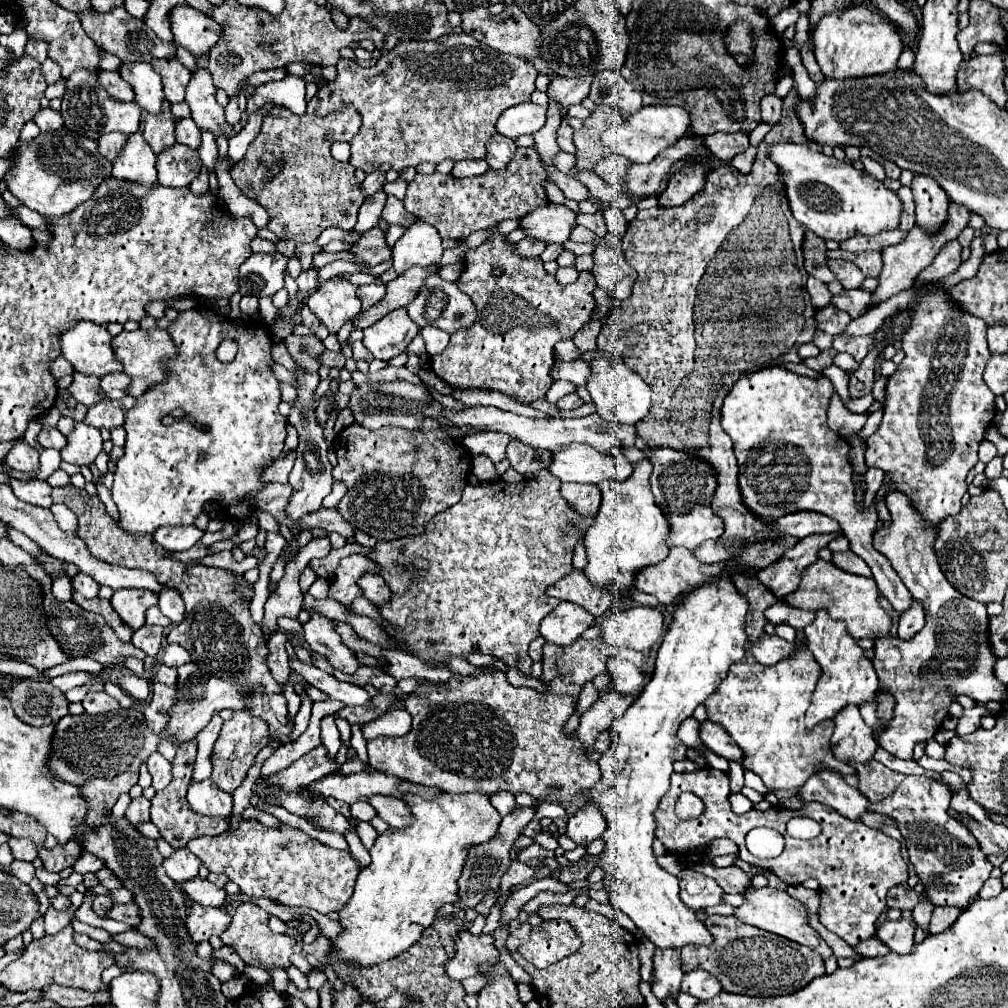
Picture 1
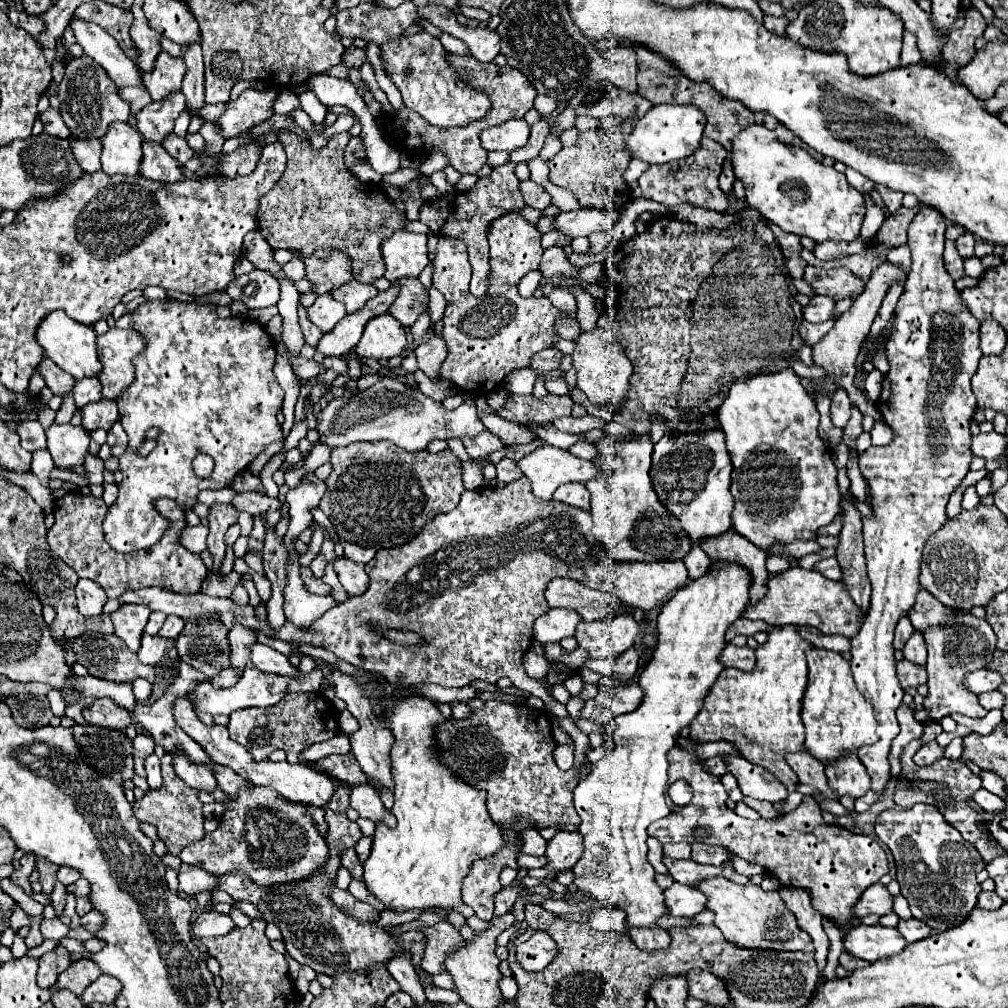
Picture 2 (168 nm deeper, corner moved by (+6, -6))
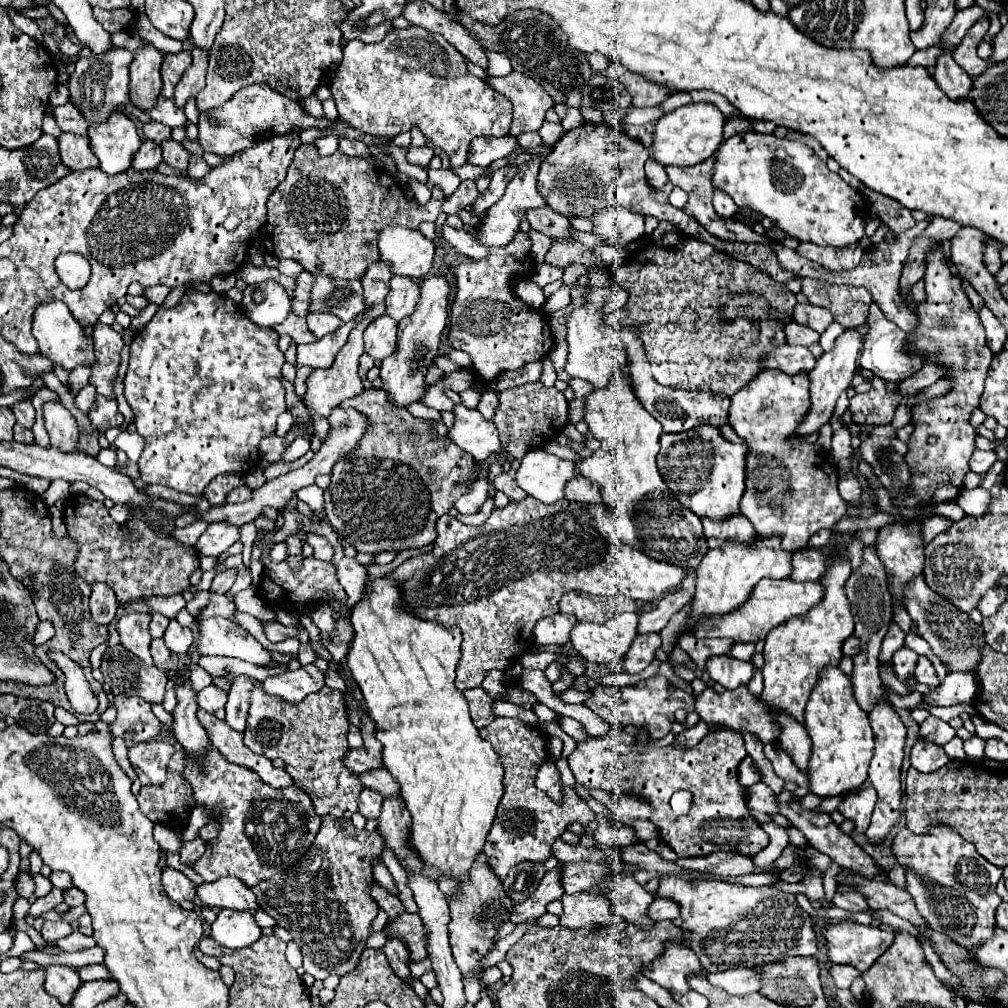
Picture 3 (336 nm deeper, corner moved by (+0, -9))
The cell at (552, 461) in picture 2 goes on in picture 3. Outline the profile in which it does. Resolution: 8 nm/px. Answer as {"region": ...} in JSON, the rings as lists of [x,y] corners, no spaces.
{"region":[[[531,450],[523,456],[515,482],[529,496],[543,504],[555,504],[563,498],[563,488],[577,474],[573,462],[561,460],[545,450]]]}

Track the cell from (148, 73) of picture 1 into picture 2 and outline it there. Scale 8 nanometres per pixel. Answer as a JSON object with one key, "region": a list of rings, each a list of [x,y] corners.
{"region":[[[79,19],[71,21],[69,25],[71,25],[71,29],[77,37],[77,43],[85,49],[85,53],[93,61],[97,61],[107,71],[107,75],[111,77],[111,81],[117,87],[143,85],[141,71],[139,71],[137,63],[131,61],[121,51],[117,41],[105,29],[101,29],[95,23],[85,23],[85,21],[79,21]]]}

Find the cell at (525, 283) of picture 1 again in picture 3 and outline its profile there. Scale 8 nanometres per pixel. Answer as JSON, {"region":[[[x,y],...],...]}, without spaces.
{"region":[[[517,232],[515,240],[505,248],[489,248],[487,260],[467,258],[453,248],[447,248],[445,260],[457,278],[457,298],[449,316],[449,344],[455,350],[463,350],[473,358],[475,372],[493,382],[507,370],[517,370],[523,364],[545,358],[553,348],[553,336],[549,322],[509,288],[509,280],[515,274],[531,274],[531,240],[527,234]]]}

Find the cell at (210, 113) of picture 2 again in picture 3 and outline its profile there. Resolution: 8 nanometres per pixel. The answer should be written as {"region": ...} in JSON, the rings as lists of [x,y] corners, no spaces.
{"region":[[[159,96],[155,108],[149,110],[147,114],[149,114],[155,122],[161,122],[161,124],[165,124],[165,126],[169,126],[169,128],[185,126],[185,122],[187,122],[187,116],[185,116],[183,108],[175,106],[173,98],[161,98],[161,96]]]}

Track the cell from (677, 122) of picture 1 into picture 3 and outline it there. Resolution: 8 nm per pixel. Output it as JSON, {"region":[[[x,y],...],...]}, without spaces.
{"region":[[[697,102],[681,106],[669,114],[665,114],[655,124],[655,140],[653,140],[653,158],[663,166],[695,166],[709,156],[715,154],[723,140],[725,116],[711,102]]]}

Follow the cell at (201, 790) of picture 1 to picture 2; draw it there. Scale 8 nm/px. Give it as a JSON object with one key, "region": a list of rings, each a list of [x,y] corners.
{"region":[[[173,755],[173,765],[175,765],[175,773],[187,783],[187,787],[195,789],[197,793],[213,793],[217,789],[217,781],[207,767],[195,765],[187,757],[179,757],[179,755]]]}

